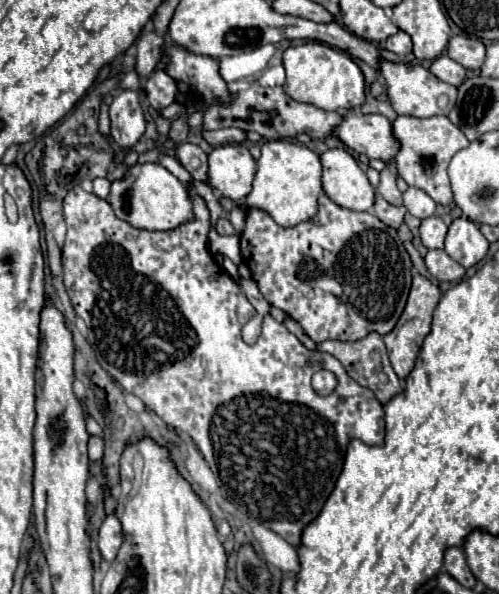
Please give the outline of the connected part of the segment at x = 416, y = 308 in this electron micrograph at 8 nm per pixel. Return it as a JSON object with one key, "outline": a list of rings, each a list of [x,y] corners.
{"outline":[[[416,274],[414,280],[412,280],[412,290],[410,290],[406,308],[404,308],[404,312],[402,312],[398,324],[394,326],[392,332],[388,332],[388,334],[384,336],[384,342],[386,342],[388,354],[390,354],[392,368],[394,368],[394,372],[398,374],[400,380],[404,380],[404,378],[410,374],[410,370],[414,368],[414,362],[416,362],[418,352],[420,352],[420,346],[422,346],[426,334],[430,334],[432,312],[434,312],[438,300],[440,300],[440,290],[438,290],[438,286],[432,284],[428,278]]]}

